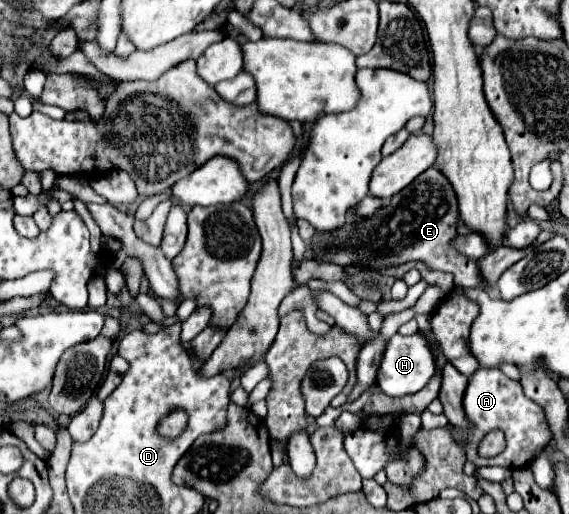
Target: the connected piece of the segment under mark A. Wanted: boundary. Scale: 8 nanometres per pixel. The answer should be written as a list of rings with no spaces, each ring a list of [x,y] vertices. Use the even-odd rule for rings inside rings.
[[[479,367],[469,377],[469,383],[467,383],[467,389],[463,395],[463,411],[471,425],[467,429],[451,427],[453,441],[465,451],[467,461],[475,463],[477,467],[499,465],[499,467],[507,467],[507,469],[523,469],[533,463],[537,451],[541,451],[545,445],[551,443],[551,429],[549,429],[543,407],[533,403],[529,397],[525,397],[521,383],[509,379],[501,369]],[[493,429],[501,429],[505,433],[505,437],[507,437],[505,451],[495,459],[477,459],[479,441],[483,439],[485,433],[489,433]]]

